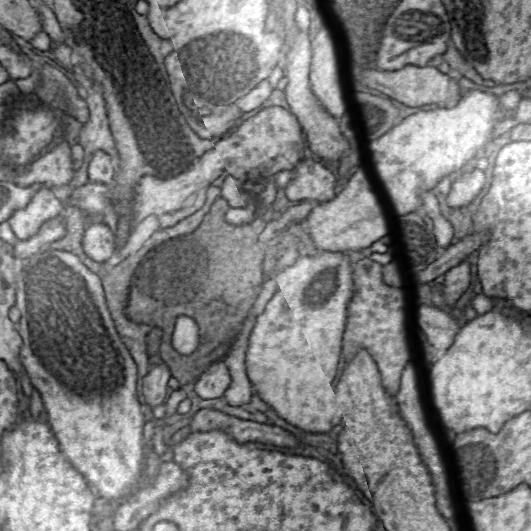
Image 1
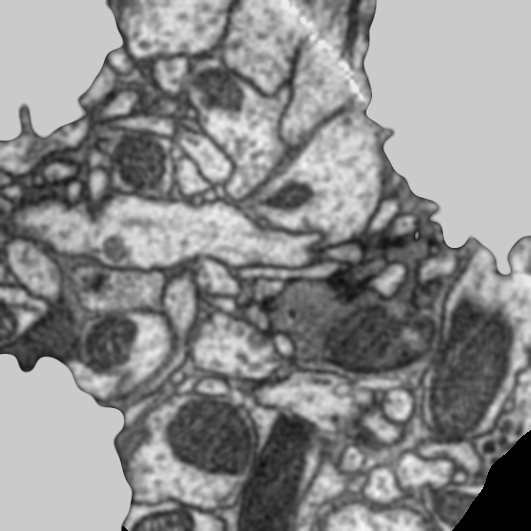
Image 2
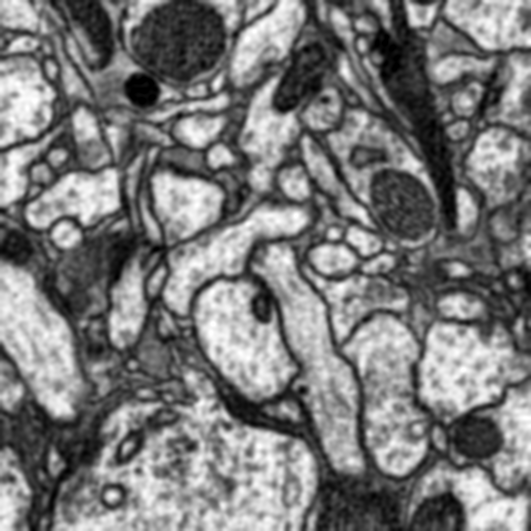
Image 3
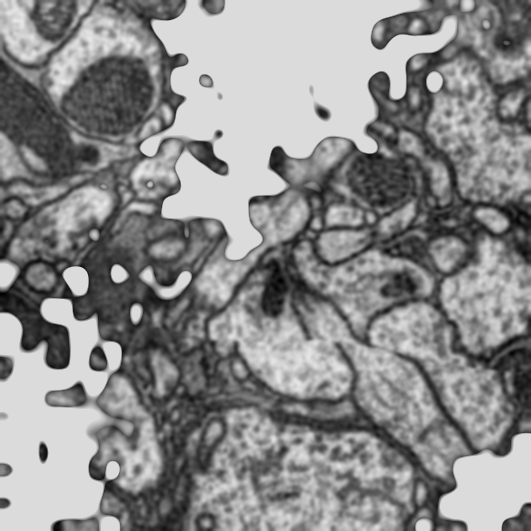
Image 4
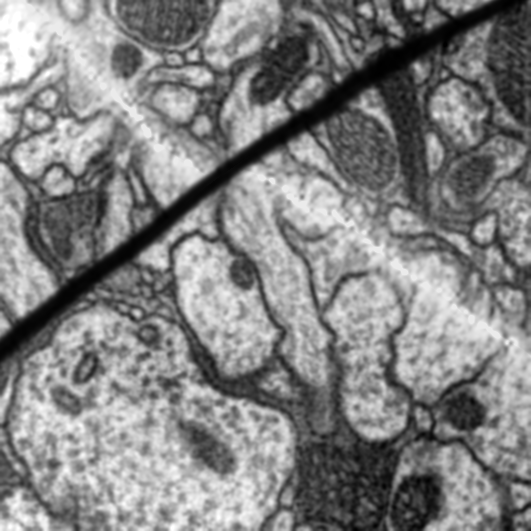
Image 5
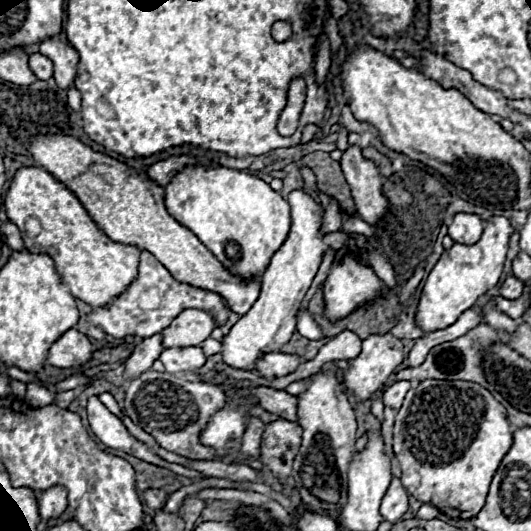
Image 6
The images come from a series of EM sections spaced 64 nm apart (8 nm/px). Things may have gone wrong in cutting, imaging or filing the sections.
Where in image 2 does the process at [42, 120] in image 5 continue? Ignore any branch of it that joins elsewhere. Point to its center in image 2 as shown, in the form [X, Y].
[382, 486]

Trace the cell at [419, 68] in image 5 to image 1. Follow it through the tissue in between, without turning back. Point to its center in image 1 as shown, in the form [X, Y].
[464, 192]

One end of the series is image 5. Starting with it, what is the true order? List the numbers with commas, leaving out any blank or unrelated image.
5, 3, 6, 4, 2, 1

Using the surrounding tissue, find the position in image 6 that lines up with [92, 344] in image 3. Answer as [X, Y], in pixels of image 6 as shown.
[384, 148]

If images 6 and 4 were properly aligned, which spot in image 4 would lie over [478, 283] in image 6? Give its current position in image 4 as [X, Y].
[41, 221]

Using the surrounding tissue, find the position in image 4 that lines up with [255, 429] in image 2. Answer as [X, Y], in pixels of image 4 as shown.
[93, 139]

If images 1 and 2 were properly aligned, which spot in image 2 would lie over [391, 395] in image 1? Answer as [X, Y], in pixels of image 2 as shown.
[296, 73]

